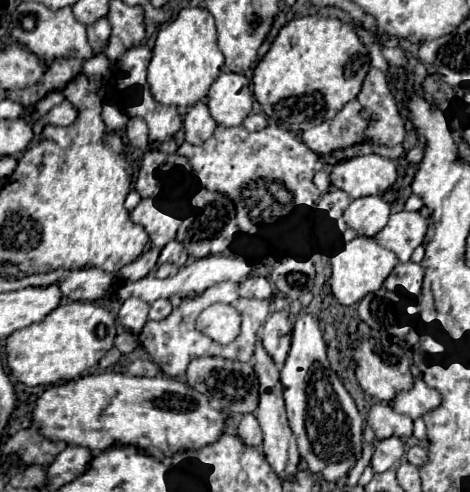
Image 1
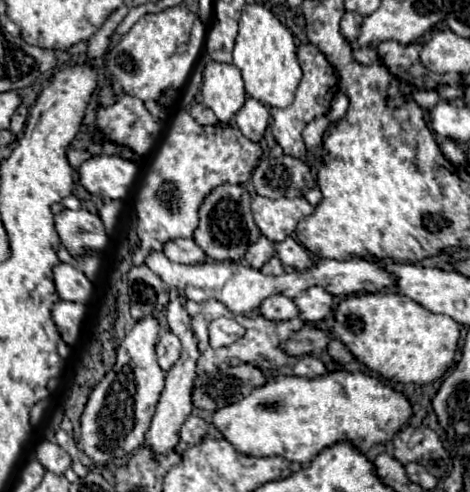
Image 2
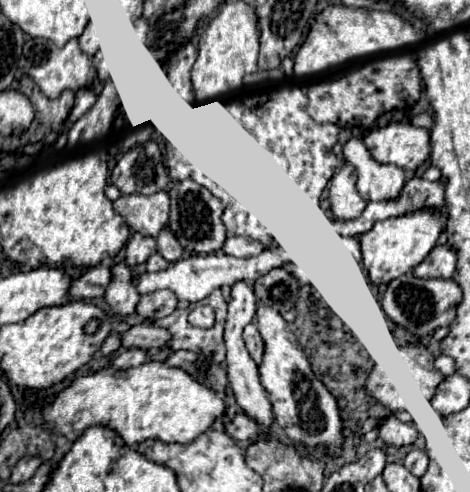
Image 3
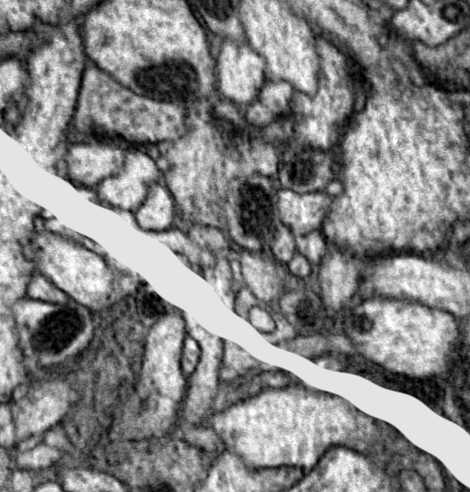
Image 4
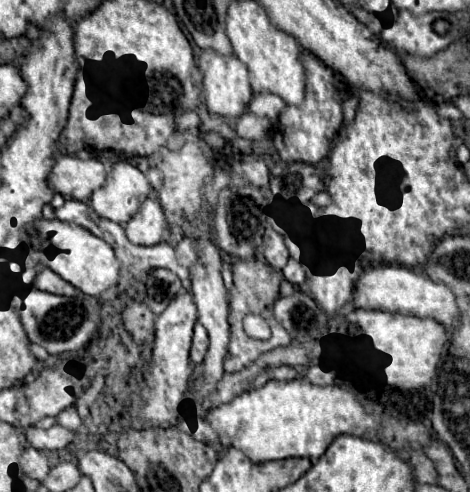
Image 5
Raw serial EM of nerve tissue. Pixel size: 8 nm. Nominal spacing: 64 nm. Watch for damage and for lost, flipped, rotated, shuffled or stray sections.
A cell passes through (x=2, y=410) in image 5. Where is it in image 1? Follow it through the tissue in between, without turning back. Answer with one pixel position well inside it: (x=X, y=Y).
(x=413, y=404)

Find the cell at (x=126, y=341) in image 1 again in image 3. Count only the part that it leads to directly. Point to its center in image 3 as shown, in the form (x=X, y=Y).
(x=143, y=336)

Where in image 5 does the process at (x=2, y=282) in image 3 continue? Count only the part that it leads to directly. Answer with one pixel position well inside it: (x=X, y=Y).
(x=394, y=289)

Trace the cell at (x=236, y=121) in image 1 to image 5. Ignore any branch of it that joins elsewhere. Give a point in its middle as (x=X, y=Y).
(x=227, y=84)

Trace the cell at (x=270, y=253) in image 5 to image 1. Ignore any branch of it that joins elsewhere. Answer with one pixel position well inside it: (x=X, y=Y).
(x=172, y=252)

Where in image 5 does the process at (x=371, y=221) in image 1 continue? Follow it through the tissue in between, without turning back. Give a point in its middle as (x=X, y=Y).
(x=121, y=198)

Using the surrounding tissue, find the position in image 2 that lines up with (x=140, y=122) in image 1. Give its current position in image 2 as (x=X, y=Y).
(x=310, y=123)

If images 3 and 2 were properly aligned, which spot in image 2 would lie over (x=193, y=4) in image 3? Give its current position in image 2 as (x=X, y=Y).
(x=296, y=7)

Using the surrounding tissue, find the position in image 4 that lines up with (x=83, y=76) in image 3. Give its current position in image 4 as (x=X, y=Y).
(x=400, y=30)

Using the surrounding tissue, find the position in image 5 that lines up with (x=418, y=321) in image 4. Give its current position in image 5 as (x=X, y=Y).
(x=410, y=332)

